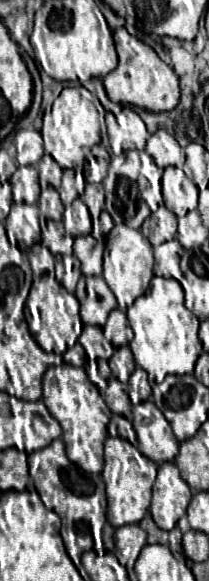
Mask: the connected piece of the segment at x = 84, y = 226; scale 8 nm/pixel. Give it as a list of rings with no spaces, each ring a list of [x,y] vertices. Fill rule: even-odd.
[[[78,198],[68,206],[65,207],[62,217],[65,230],[73,237],[90,234],[92,220],[85,203]],[[68,206],[71,206],[69,211]]]

